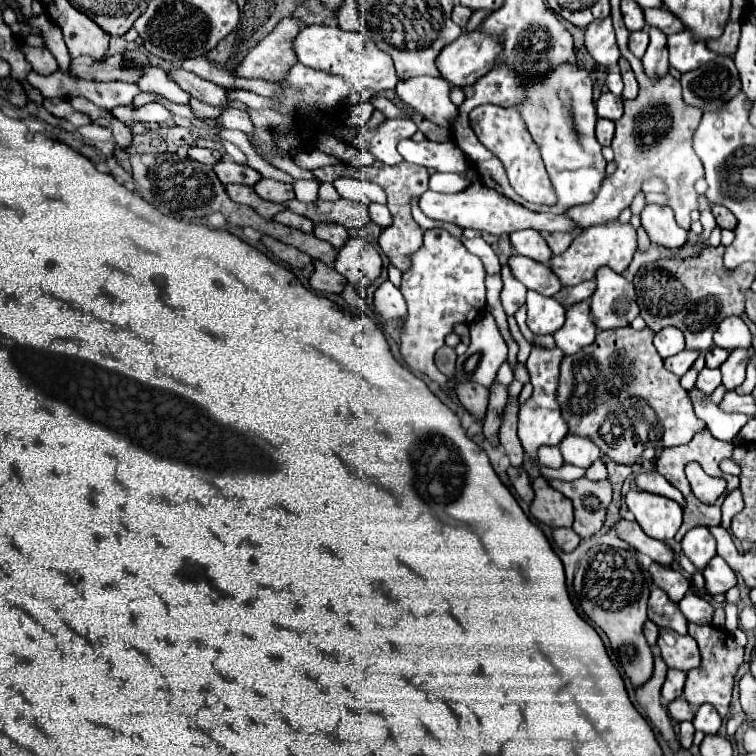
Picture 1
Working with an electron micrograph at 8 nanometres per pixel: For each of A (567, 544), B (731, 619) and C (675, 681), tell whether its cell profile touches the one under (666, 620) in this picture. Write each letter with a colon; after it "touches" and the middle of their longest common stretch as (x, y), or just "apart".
A: apart
B: apart
C: apart

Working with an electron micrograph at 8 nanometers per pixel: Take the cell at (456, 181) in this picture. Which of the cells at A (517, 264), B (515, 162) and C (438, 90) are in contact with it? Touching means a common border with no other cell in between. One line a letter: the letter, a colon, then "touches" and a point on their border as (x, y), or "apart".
A: apart
B: apart
C: apart

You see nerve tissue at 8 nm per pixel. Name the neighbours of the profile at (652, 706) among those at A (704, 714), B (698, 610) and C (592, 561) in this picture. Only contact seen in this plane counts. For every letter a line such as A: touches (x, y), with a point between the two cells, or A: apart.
A: apart
B: apart
C: touches (653, 668)

